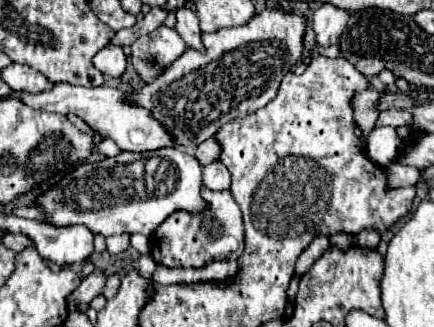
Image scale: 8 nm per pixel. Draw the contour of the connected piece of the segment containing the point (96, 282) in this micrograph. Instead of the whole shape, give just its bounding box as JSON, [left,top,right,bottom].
[68,268,106,310]

